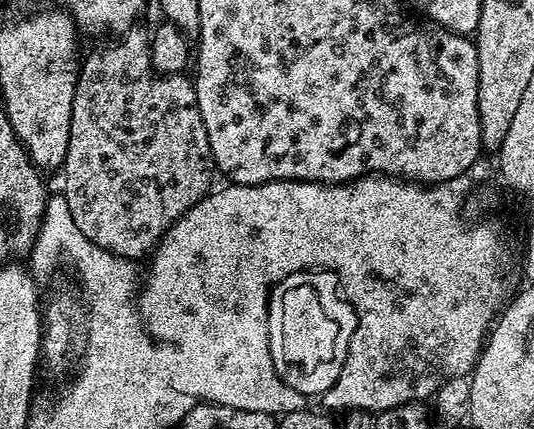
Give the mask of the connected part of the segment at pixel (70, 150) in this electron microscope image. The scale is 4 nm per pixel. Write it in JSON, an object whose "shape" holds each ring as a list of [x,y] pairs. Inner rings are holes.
{"shape":[[[134,26],[120,37],[114,48],[105,48],[102,52],[93,52],[84,57],[80,65],[75,86],[73,113],[70,118],[70,138],[63,165],[65,172],[65,188],[63,194],[67,198],[67,206],[71,210],[71,218],[75,218],[75,226],[95,242],[103,250],[125,260],[140,261],[140,256],[148,257],[161,241],[162,236],[185,212],[195,207],[197,203],[209,195],[214,187],[215,165],[211,154],[211,142],[207,142],[207,126],[203,126],[203,114],[199,114],[197,105],[197,85],[188,75],[174,74],[162,76],[153,70],[153,57],[150,51],[151,36],[148,31],[140,32],[140,27]]]}

